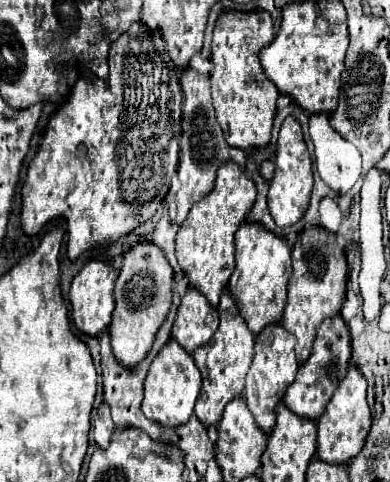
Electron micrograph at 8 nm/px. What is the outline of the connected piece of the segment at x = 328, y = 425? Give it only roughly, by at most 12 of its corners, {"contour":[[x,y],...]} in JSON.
{"contour":[[354,364],[318,418],[318,456],[346,464],[372,424]]}

